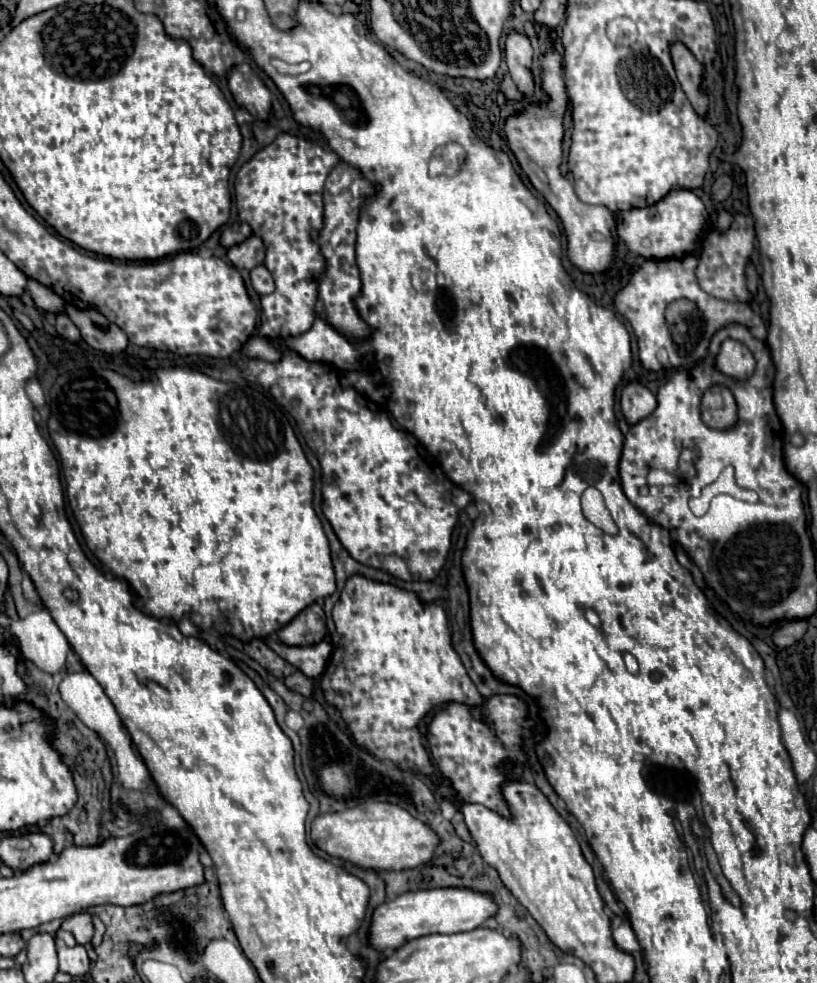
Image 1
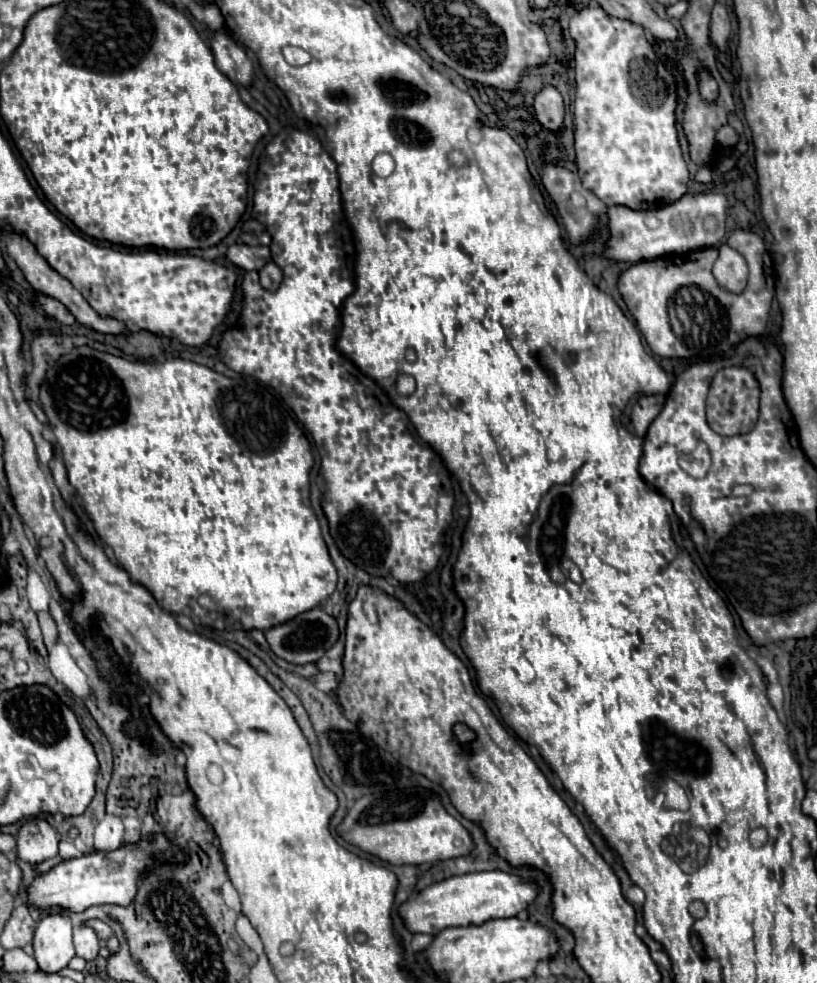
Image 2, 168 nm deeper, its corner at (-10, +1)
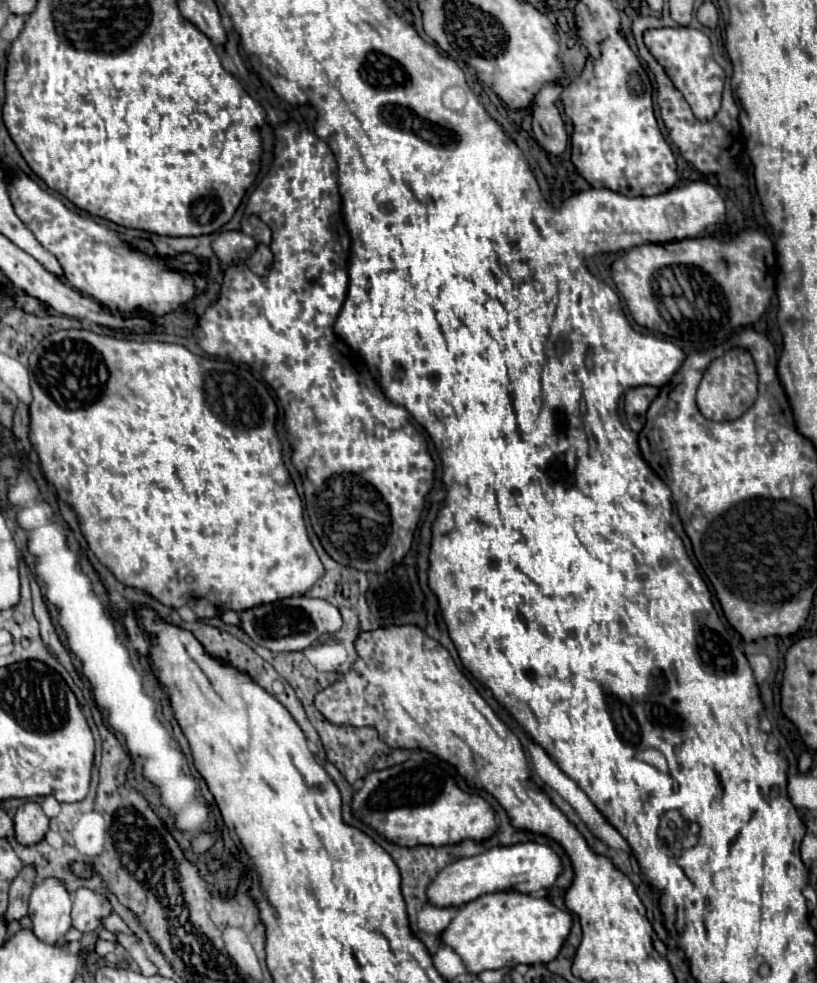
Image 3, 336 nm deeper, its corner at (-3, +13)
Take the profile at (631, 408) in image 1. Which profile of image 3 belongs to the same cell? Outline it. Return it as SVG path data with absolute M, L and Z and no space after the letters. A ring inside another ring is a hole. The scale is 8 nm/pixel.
M637 386L625 394L625 414L633 432L639 432L645 424L645 414L651 402L657 398L659 388L655 386Z

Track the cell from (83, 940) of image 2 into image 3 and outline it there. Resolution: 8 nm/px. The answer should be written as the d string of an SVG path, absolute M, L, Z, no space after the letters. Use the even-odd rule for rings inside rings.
M79 888L73 898L73 926L81 932L95 930L105 916L111 914L111 904L105 896L99 892L93 892L89 888Z

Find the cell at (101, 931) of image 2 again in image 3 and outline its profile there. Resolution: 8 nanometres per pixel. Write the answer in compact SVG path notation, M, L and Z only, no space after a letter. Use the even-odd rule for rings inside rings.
M111 914L111 916L107 916L105 920L103 920L103 926L107 928L107 930L111 930L113 934L117 934L117 932L123 932L123 934L133 934L129 928L127 928L127 924L117 916L117 914Z

